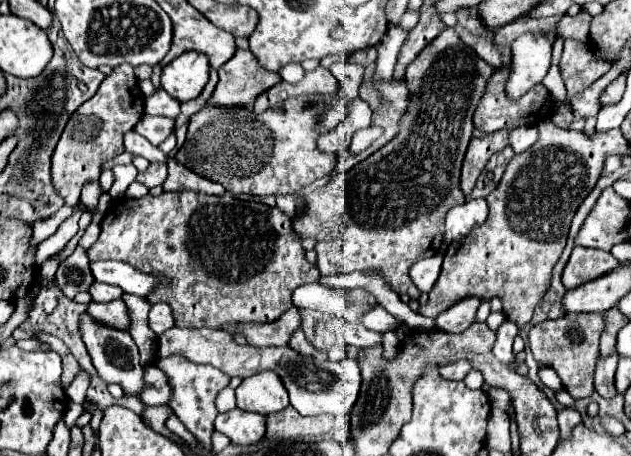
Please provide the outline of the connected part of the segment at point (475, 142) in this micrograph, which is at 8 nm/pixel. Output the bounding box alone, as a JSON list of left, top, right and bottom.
[460,129,510,193]

